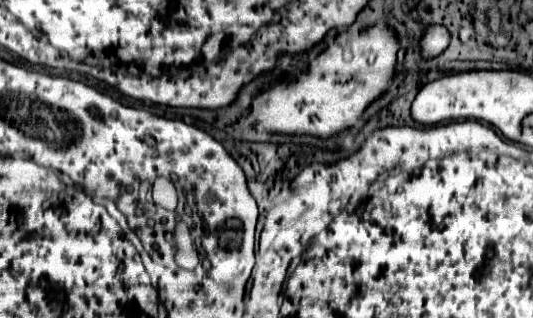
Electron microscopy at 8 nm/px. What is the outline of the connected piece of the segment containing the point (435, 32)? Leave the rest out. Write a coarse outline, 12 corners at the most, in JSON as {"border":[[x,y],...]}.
{"border":[[425,26],[419,54],[433,60],[449,46],[445,26]]}

